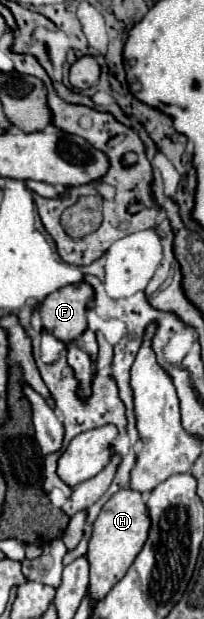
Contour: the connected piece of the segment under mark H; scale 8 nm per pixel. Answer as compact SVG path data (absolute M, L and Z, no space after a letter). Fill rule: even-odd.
M121 489L117 491L99 513L97 521L93 523L93 533L87 549L89 565L91 565L91 581L89 581L89 593L95 599L103 599L109 589L121 581L121 577L127 573L129 565L135 561L137 553L143 549L145 541L149 537L149 511L145 505L145 497L133 489Z

